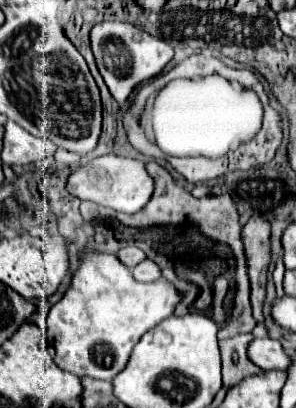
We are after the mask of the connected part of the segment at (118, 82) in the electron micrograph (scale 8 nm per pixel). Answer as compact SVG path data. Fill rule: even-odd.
M102 21L92 27L90 41L92 41L92 53L96 57L98 71L102 73L104 83L108 85L112 97L118 103L124 103L136 85L156 77L172 59L172 47L166 41L152 37L144 29L130 23Z

